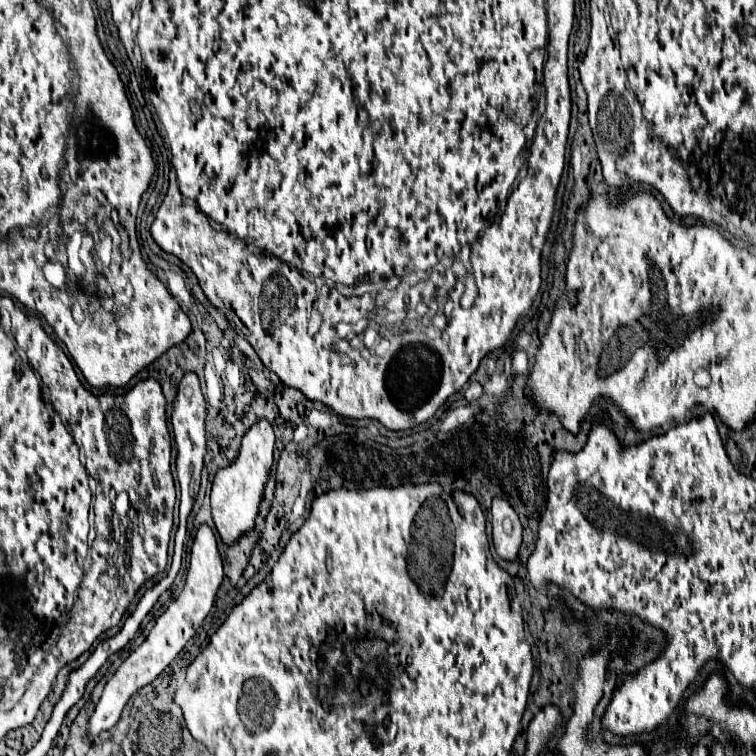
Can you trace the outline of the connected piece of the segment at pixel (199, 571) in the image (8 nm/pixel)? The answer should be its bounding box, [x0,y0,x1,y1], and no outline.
[88,525,224,735]

